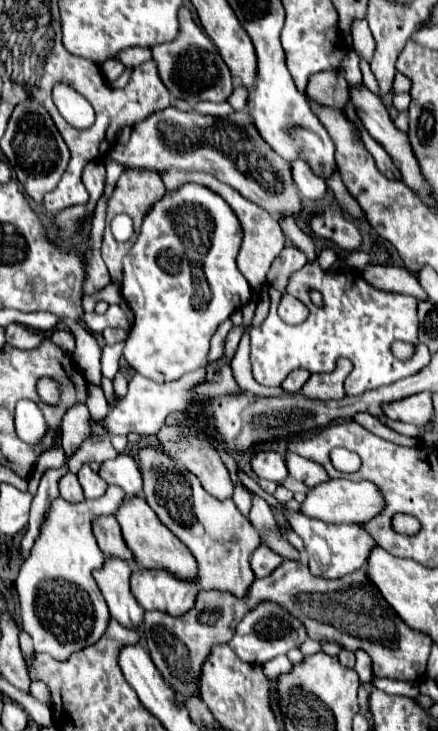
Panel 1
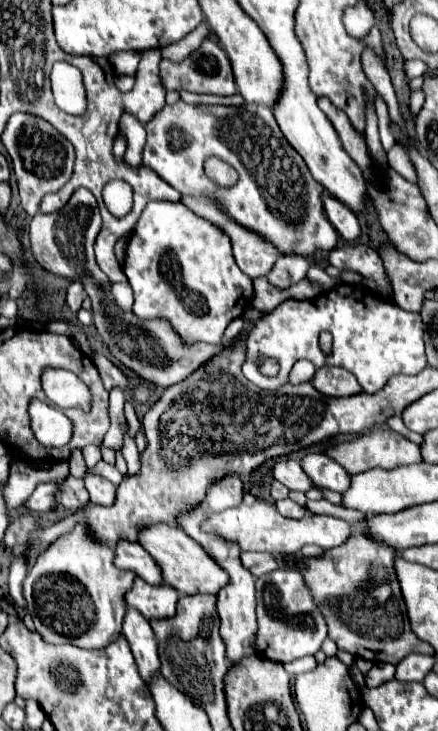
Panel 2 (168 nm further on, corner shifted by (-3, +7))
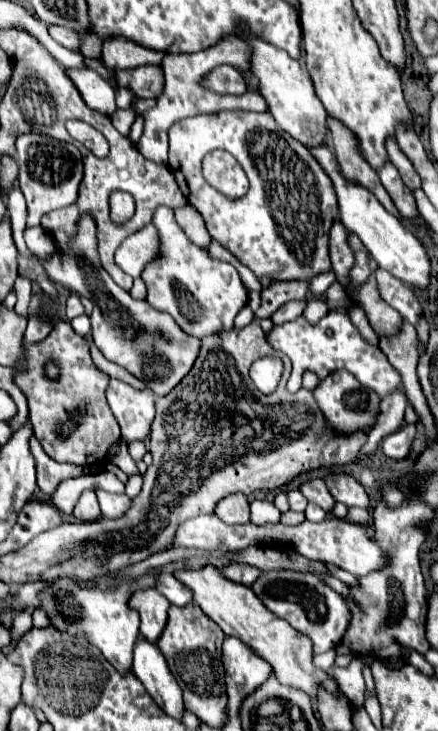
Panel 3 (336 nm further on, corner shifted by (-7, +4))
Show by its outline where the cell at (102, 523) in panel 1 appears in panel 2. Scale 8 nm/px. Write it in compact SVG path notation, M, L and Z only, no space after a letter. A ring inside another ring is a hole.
M119 540L117 542L117 546L115 546L115 566L135 572L139 578L143 578L149 584L163 584L159 566L135 542L129 542L129 540Z

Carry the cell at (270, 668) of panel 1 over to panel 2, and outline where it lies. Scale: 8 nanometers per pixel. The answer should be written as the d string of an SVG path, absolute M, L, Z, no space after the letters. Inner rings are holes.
M305 656L305 658L287 662L287 664L283 664L283 666L291 677L295 677L297 674L307 672L307 670L313 670L313 668L317 666L317 660L315 660L313 656Z

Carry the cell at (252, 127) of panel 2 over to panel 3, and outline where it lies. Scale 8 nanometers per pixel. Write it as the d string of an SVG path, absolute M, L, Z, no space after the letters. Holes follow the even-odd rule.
M221 111L221 113L213 113L213 115L197 115L197 117L191 117L191 119L183 119L181 123L175 123L171 125L169 129L169 169L173 171L183 195L189 199L189 203L203 215L205 219L205 227L209 231L209 235L219 241L223 247L227 247L227 251L231 251L243 265L247 265L255 275L257 279L261 281L261 287L269 287L273 281L311 281L315 275L319 273L327 273L331 271L331 261L329 261L329 255L327 255L327 247L329 247L329 229L331 229L331 223L335 221L337 217L337 197L335 197L335 189L333 189L333 183L329 179L329 175L323 171L323 167L317 163L317 159L295 139L291 139L291 135L287 135L285 131L279 129L279 125L275 123L273 115L271 113L251 113L251 111ZM215 149L225 149L229 151L245 169L247 177L249 177L249 191L245 193L245 197L241 199L229 199L225 195L221 195L217 189L213 189L205 179L203 179L203 173L201 173L201 155L207 155Z

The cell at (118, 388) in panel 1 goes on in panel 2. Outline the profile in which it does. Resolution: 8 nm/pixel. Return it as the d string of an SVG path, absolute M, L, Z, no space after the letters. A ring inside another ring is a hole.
M126 401L124 405L124 415L129 425L129 434L131 438L135 438L136 433L141 428L141 422L139 421L133 405Z

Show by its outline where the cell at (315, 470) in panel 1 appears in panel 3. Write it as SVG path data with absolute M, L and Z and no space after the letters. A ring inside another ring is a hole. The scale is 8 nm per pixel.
M329 475L325 477L325 483L327 483L327 489L331 491L331 495L339 501L339 503L345 503L347 507L363 507L367 509L369 507L369 497L363 489L361 483L357 483L351 475Z

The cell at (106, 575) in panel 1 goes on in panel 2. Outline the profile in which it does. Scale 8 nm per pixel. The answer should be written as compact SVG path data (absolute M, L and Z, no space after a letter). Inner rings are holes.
M127 606L127 614L123 618L123 634L131 646L135 656L139 674L147 682L159 670L159 656L157 656L157 640L149 626L149 620L137 612L137 608Z

